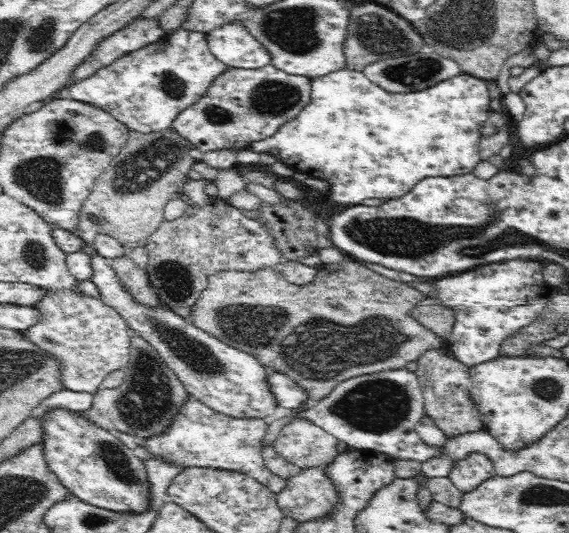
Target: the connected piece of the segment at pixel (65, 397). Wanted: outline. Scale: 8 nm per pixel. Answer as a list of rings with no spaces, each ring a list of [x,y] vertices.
[[[65,388],[43,399],[33,409],[30,417],[41,417],[43,419],[45,415],[55,409],[68,409],[69,411],[80,413],[90,408],[93,399],[94,396],[91,392],[77,392]]]

